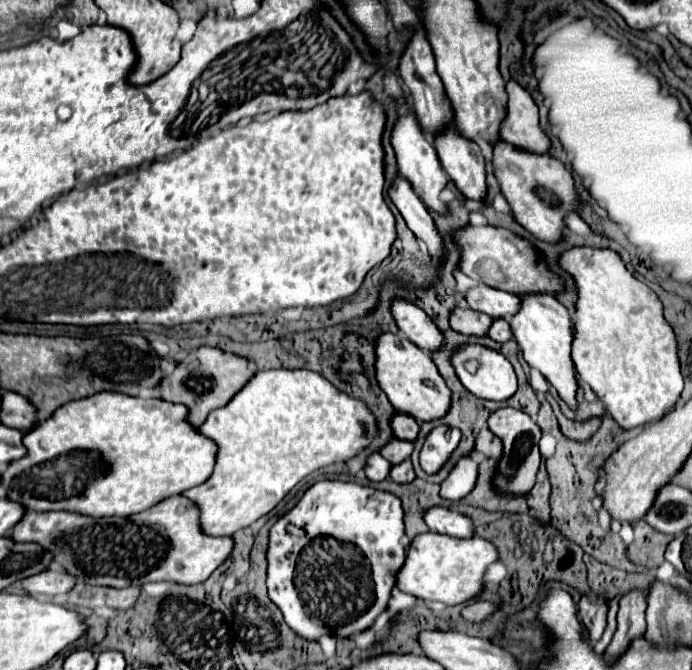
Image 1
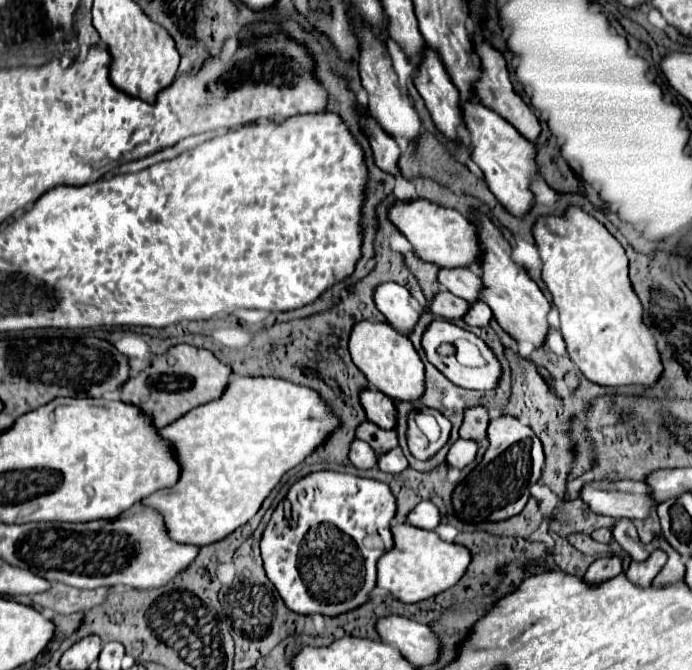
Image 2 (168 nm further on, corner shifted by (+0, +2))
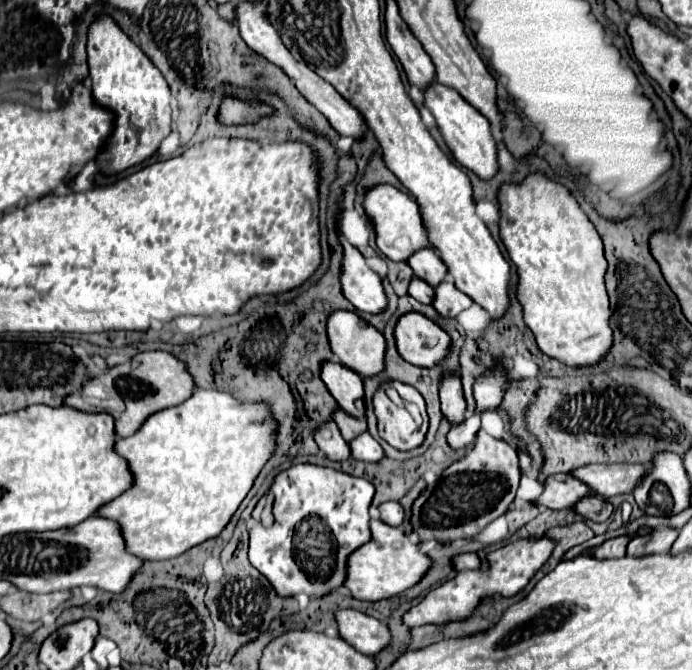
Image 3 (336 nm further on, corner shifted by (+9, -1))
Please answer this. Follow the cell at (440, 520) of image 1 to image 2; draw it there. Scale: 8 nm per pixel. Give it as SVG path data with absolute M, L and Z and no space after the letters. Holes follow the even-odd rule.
M423 500L409 512L409 522L417 528L435 530L441 524L441 512L431 500Z

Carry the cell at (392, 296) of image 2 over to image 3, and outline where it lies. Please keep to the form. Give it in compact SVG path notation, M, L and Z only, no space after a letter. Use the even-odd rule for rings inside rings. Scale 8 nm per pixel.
M342 209L336 213L338 241L342 245L342 265L340 265L340 283L342 295L364 313L380 313L386 307L386 295L382 291L380 277L366 265L360 251L350 245L342 235Z

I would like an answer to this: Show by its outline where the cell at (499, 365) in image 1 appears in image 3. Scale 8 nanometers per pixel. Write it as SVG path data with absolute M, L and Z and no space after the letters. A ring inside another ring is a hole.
M404 313L394 327L396 349L400 357L418 367L432 367L448 355L450 337L426 315Z

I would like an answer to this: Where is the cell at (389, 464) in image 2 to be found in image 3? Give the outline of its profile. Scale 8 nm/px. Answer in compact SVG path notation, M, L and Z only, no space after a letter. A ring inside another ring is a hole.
M368 431L360 433L358 437L354 437L350 443L350 453L354 459L360 459L360 461L370 461L370 463L376 463L378 459L382 459L384 451L382 447L378 445L376 439L372 439L372 435Z

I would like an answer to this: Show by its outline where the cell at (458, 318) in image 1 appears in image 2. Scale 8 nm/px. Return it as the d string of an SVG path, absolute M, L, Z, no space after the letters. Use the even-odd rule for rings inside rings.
M441 290L433 302L431 302L431 312L437 316L437 318L445 318L445 320L461 320L467 312L469 312L469 302L459 298L459 296L453 296L451 292L447 290Z

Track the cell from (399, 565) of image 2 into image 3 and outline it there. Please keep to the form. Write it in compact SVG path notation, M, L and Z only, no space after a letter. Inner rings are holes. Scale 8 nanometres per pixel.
M370 519L372 539L358 547L346 563L346 581L344 587L350 589L354 599L362 601L380 601L394 597L412 585L416 585L430 567L430 559L420 553L420 547L410 543L410 539L398 529L382 523L380 519Z

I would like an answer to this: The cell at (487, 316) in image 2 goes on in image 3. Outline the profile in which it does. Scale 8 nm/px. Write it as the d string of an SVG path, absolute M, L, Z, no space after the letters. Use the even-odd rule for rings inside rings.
M446 277L436 289L434 289L434 301L432 307L442 317L456 317L460 311L468 309L472 305L472 299L466 297L462 291L454 287L454 281Z

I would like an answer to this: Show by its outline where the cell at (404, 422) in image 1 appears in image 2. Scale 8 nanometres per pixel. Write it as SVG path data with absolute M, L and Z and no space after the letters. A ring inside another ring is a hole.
M369 390L369 392L363 392L361 400L367 412L367 418L375 422L379 428L393 430L397 426L397 408L389 396Z

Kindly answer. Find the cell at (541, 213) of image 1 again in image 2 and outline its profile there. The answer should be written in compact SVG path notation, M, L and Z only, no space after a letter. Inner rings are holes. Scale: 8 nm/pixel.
M477 100L473 102L461 102L463 106L463 118L467 132L471 134L473 142L473 162L483 170L485 180L489 184L489 190L495 194L495 198L501 202L501 206L517 216L525 218L535 202L535 194L531 190L531 184L535 176L539 176L539 164L537 164L537 148L533 142L523 138L507 120L503 120L499 114L491 112Z

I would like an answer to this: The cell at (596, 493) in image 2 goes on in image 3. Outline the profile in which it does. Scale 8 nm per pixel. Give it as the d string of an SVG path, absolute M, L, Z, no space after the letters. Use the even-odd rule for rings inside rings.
M560 473L560 475L550 475L544 481L544 491L540 497L534 501L536 507L548 507L548 509L570 509L582 495L590 495L592 491L578 483L574 477Z

